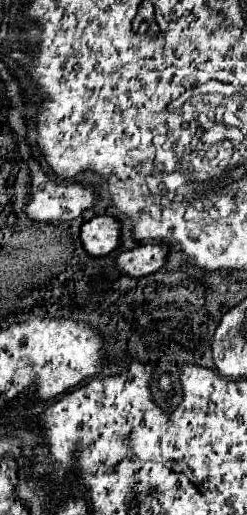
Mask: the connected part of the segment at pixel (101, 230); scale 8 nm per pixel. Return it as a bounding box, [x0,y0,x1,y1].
[81,216,121,256]

